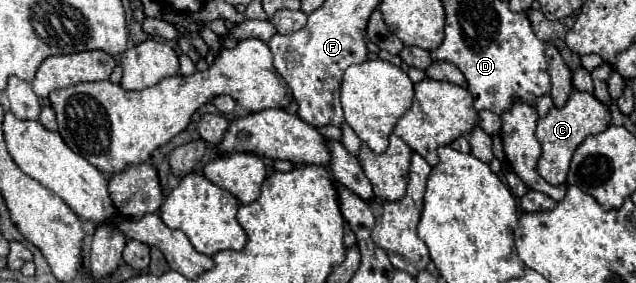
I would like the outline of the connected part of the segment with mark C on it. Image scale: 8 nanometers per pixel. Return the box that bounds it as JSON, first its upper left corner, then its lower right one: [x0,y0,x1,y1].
[536,91,610,185]

